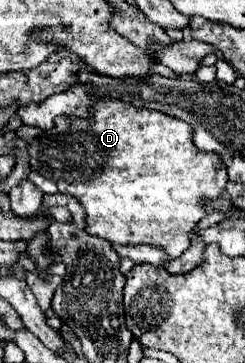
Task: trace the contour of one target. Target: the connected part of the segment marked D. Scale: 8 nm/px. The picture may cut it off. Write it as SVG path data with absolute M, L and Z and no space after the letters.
M111 99L111 101L99 101L95 103L93 107L93 115L89 117L59 117L59 123L55 123L53 129L49 131L43 131L41 137L37 137L33 143L29 143L29 155L31 155L31 167L33 169L41 169L47 179L53 179L59 187L59 193L65 193L65 195L73 195L79 199L79 203L85 207L85 213L87 213L87 231L91 235L97 235L101 239L107 239L111 243L119 243L119 245L137 245L137 243L145 243L145 245L155 245L155 247L163 247L171 257L181 257L183 251L189 247L191 243L191 233L193 229L197 227L197 223L205 217L207 213L207 205L205 201L207 199L219 199L219 195L223 195L225 191L225 185L229 181L227 177L227 167L223 163L223 159L215 153L205 153L205 151L199 151L197 145L193 143L193 129L171 117L171 115L165 115L161 111L155 111L155 109L145 109L145 107L135 107L131 103L123 103L119 99Z

